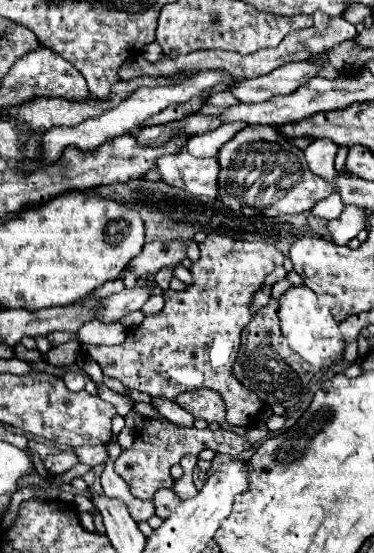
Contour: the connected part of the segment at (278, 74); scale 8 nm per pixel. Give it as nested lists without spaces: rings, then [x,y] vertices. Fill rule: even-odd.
[[[304,61],[304,63],[288,63],[280,69],[274,69],[268,75],[246,79],[236,83],[230,91],[242,103],[262,103],[276,95],[288,95],[302,87],[306,81],[316,77],[322,69],[324,61]]]

